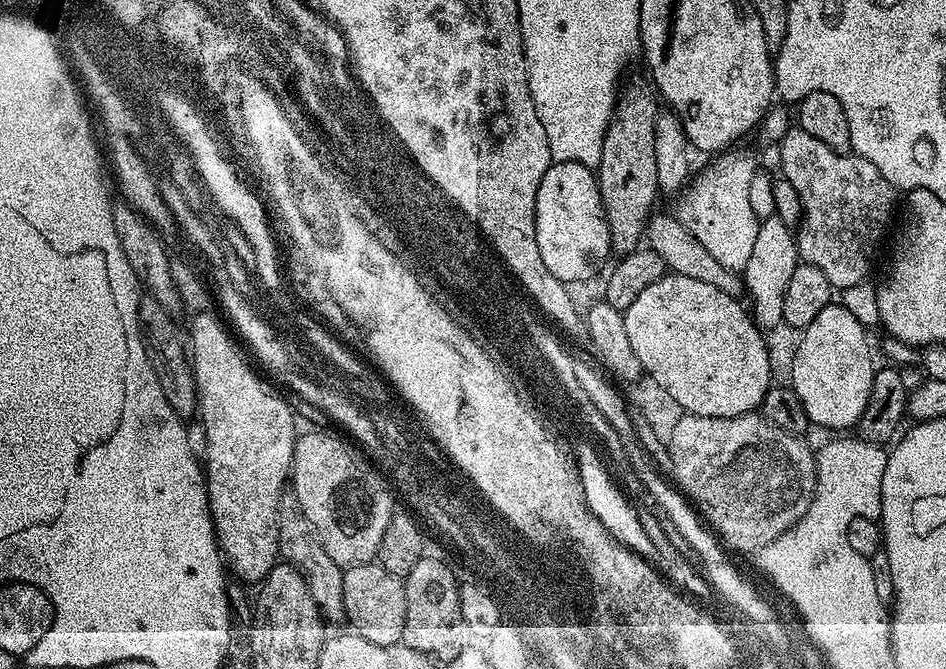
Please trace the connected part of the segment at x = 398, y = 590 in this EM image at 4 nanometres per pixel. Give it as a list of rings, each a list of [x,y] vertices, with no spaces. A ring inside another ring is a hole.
[[[378,562],[359,564],[343,569],[342,598],[344,599],[345,617],[351,631],[357,632],[366,642],[374,642],[374,646],[394,646],[402,641],[402,630],[406,630],[406,590],[401,577],[390,574]]]

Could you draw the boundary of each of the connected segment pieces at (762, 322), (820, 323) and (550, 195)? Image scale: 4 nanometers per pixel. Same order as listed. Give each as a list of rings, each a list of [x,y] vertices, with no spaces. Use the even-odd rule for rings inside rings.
[[[778,215],[760,221],[757,228],[758,238],[752,240],[750,258],[745,260],[742,269],[742,288],[752,299],[750,315],[761,329],[781,327],[784,315],[782,314],[782,298],[786,298],[786,285],[794,275],[796,265],[801,263],[800,251],[796,248],[796,238],[793,229],[782,222]]]
[[[833,302],[826,305],[799,333],[800,345],[792,356],[792,380],[790,387],[796,391],[802,406],[808,415],[809,425],[817,424],[820,428],[852,428],[859,425],[862,414],[866,410],[866,402],[870,398],[870,386],[872,385],[872,348],[868,345],[866,328],[844,308],[842,303]]]
[[[562,162],[548,167],[542,174],[542,182],[538,186],[536,199],[536,237],[538,238],[538,254],[542,254],[542,262],[546,262],[546,270],[554,274],[564,284],[575,286],[579,280],[588,280],[596,272],[596,267],[612,252],[610,226],[606,218],[606,210],[602,206],[602,194],[597,173],[578,162]]]

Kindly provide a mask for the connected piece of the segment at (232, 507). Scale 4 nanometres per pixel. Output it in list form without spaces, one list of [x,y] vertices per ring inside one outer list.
[[[208,316],[190,320],[187,327],[192,373],[196,379],[198,420],[204,430],[202,464],[206,469],[208,509],[216,531],[216,543],[231,575],[233,572],[244,580],[259,582],[268,577],[280,556],[278,502],[290,480],[298,427],[292,421],[291,406],[248,365],[249,357],[233,333],[220,331],[220,322],[208,320]]]

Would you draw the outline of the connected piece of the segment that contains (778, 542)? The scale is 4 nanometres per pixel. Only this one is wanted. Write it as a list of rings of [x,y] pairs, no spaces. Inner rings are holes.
[[[832,440],[829,444],[824,444],[821,448],[818,448],[816,452],[816,493],[812,499],[812,505],[808,507],[804,517],[795,526],[790,530],[786,530],[778,538],[774,538],[774,542],[770,542],[765,548],[760,549],[758,559],[760,559],[761,566],[764,567],[765,574],[776,583],[775,591],[777,593],[788,593],[788,595],[792,595],[793,599],[796,600],[800,617],[803,620],[804,631],[807,633],[809,639],[812,640],[820,634],[824,640],[840,640],[840,646],[842,646],[842,642],[850,644],[850,638],[856,638],[854,644],[862,644],[862,648],[892,648],[890,616],[886,611],[886,604],[878,598],[869,557],[858,554],[858,550],[850,550],[850,542],[848,541],[848,527],[850,526],[850,522],[854,522],[854,518],[864,516],[868,520],[880,520],[880,511],[882,510],[882,474],[886,474],[888,452],[884,450],[856,452],[857,441],[853,440]]]

